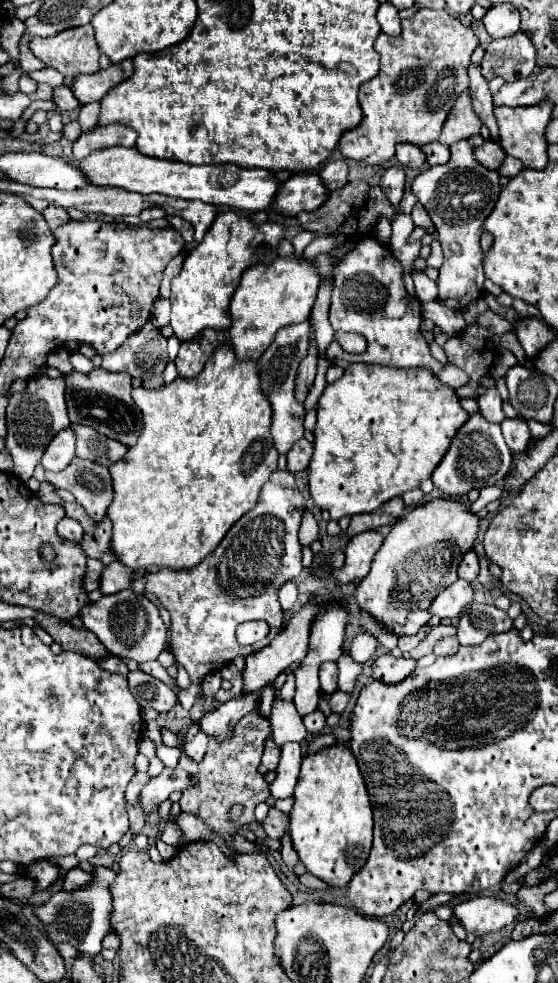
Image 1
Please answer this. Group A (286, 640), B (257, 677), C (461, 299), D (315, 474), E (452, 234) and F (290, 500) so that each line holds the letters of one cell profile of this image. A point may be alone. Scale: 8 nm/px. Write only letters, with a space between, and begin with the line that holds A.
A B
C E
D
F

